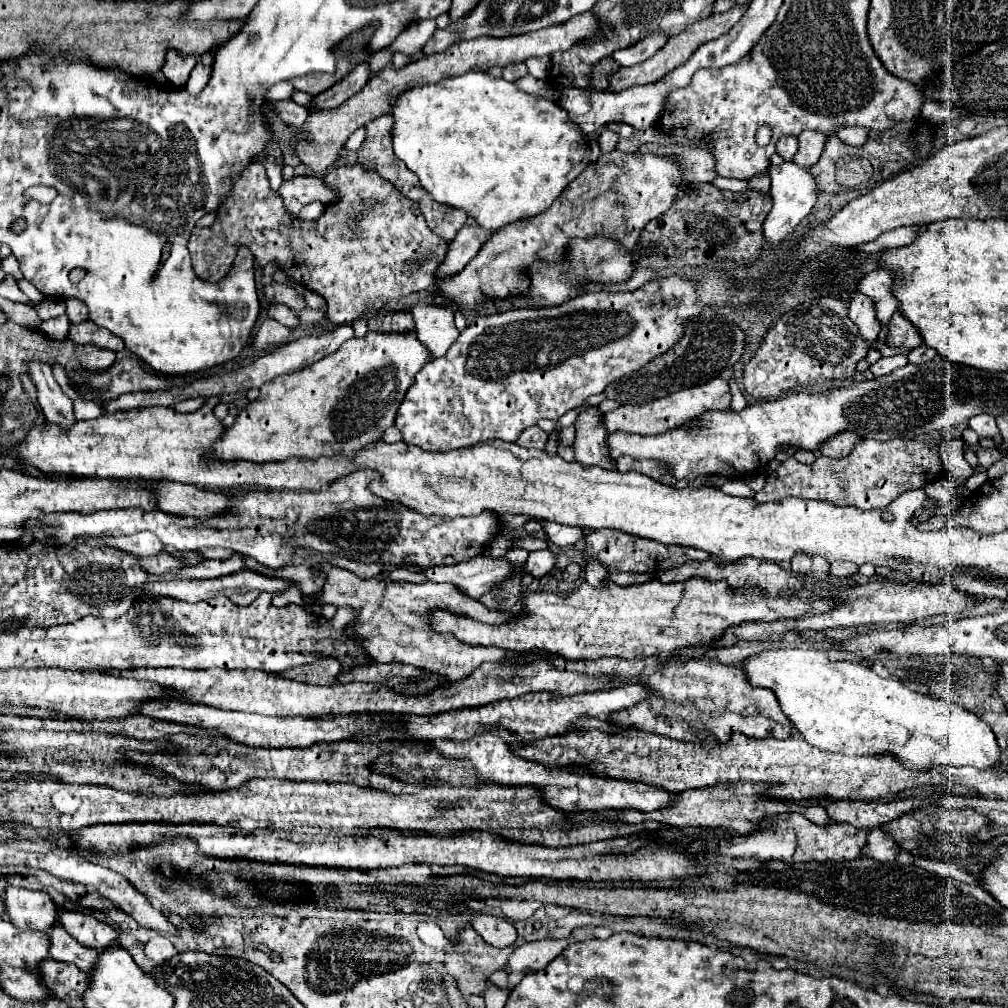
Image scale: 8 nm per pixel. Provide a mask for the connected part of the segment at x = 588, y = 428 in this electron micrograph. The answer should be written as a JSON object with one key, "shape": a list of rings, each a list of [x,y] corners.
{"shape":[[[588,406],[578,412],[574,422],[576,438],[574,438],[574,456],[584,466],[602,466],[616,468],[606,456],[606,434],[604,424],[600,424],[602,410],[598,406]]]}

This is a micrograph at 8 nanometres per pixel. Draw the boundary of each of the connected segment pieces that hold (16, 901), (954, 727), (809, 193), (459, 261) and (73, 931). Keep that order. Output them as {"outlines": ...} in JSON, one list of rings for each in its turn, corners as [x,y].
{"outlines":[[[[8,886],[2,892],[2,900],[8,920],[20,930],[32,928],[46,932],[56,922],[56,908],[46,892]]],[[[772,648],[744,658],[740,668],[748,678],[748,684],[754,684],[754,688],[768,688],[776,694],[776,698],[780,700],[780,708],[792,720],[794,728],[800,730],[804,740],[820,750],[848,756],[890,752],[898,756],[908,768],[916,770],[926,770],[930,766],[990,768],[1000,764],[1002,752],[996,744],[996,738],[990,726],[974,712],[958,704],[914,692],[896,678],[882,678],[874,674],[864,664],[830,660],[826,652],[810,648]]],[[[784,162],[780,166],[772,166],[772,168],[768,168],[768,174],[772,180],[770,196],[772,196],[774,206],[764,220],[764,236],[768,238],[768,242],[772,242],[776,246],[786,236],[790,236],[794,232],[794,228],[810,214],[810,210],[814,208],[814,204],[818,200],[818,188],[816,188],[816,180],[812,180],[812,174],[808,172],[808,168],[800,168],[794,162]]],[[[476,224],[464,226],[458,232],[458,236],[448,244],[448,252],[446,252],[442,264],[436,268],[434,278],[448,278],[448,276],[462,272],[462,268],[476,256],[476,252],[488,238],[490,238],[490,234],[484,228],[480,228]]],[[[58,910],[58,912],[60,912],[58,922],[80,944],[84,944],[88,948],[96,948],[96,950],[98,948],[104,950],[104,948],[116,944],[118,934],[110,924],[100,922],[94,916],[78,912],[78,910],[76,912],[74,910]]]]}

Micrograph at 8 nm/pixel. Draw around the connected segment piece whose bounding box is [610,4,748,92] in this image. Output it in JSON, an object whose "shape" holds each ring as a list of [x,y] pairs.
{"shape":[[[740,4],[740,6],[734,6],[726,12],[720,12],[720,14],[712,14],[712,16],[706,16],[704,20],[698,20],[696,24],[690,24],[684,32],[680,32],[680,36],[672,36],[662,48],[660,52],[656,52],[652,58],[648,58],[646,62],[642,64],[636,64],[636,68],[620,68],[618,72],[612,74],[612,80],[610,80],[610,90],[612,92],[620,92],[624,88],[630,88],[630,86],[636,86],[636,84],[648,84],[648,82],[656,82],[660,78],[664,78],[670,70],[674,70],[676,66],[684,64],[688,60],[688,56],[692,56],[692,52],[708,42],[708,40],[716,40],[716,36],[722,36],[724,32],[728,32],[728,28],[732,28],[740,16],[744,16],[748,4]]]}

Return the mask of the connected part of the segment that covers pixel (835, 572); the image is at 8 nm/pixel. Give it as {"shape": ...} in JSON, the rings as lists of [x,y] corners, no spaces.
{"shape":[[[832,562],[830,564],[830,574],[832,576],[844,576],[844,578],[848,578],[848,576],[856,574],[856,570],[858,570],[858,566],[850,564],[850,562]]]}

